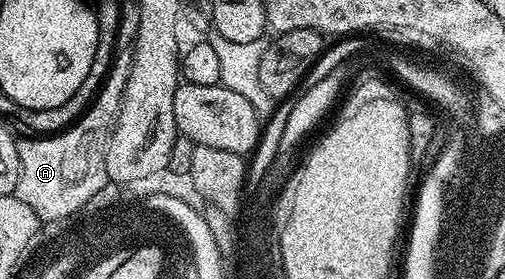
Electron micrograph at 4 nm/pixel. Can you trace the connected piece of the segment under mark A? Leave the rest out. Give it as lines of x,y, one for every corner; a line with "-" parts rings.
114,63
97,89
91,103
74,119
74,124
58,136
45,136
42,140
18,139
19,182
16,195
19,202
38,210
44,208
66,208
70,213
79,210
91,198
104,193
105,184
110,183
105,161
105,148
109,134
121,109
123,90
129,77
128,63

